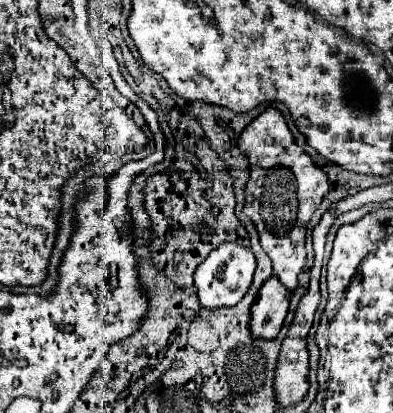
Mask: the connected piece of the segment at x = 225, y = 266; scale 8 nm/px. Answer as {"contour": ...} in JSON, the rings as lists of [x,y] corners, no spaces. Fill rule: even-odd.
{"contour":[[[231,242],[221,244],[195,270],[195,288],[197,288],[197,296],[199,296],[201,306],[217,310],[217,308],[231,308],[231,306],[239,304],[251,286],[255,266],[257,264],[255,264],[255,256],[253,256],[251,248],[231,244]]]}

